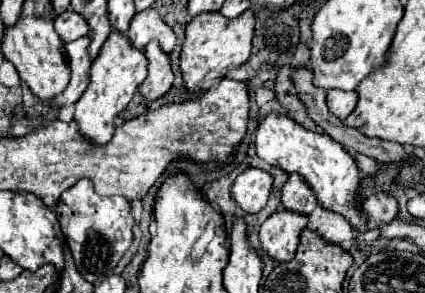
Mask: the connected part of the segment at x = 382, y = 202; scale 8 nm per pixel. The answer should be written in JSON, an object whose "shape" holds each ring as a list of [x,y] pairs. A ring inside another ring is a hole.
{"shape":[[[375,192],[371,194],[365,202],[363,202],[363,210],[369,214],[369,220],[371,220],[371,228],[375,228],[375,224],[381,224],[381,222],[387,222],[391,218],[397,216],[399,212],[399,204],[397,204],[397,198],[395,196],[387,196],[387,192]]]}

